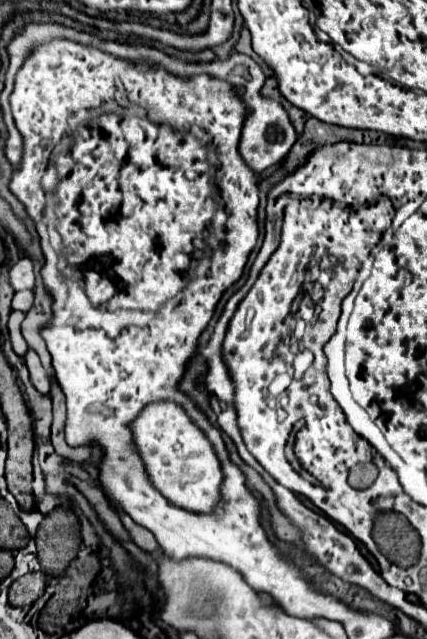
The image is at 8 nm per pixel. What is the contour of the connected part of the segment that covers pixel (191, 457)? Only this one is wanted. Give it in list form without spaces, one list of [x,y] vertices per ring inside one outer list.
[[[169,400],[151,402],[129,424],[129,428],[147,476],[173,506],[179,506],[193,514],[215,512],[217,504],[223,500],[220,490],[223,474],[221,467],[218,467],[221,462],[203,430],[191,422],[181,404]]]

